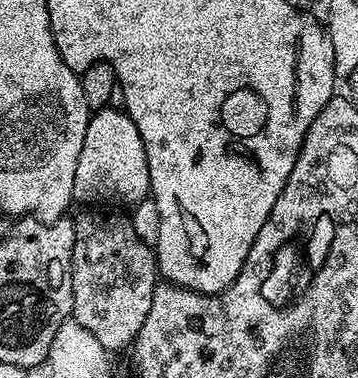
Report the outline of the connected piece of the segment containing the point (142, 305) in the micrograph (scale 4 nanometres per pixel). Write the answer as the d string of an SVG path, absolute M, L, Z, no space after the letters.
M88 208L83 212L85 214L75 215L74 218L76 231L74 232L74 256L72 257L72 318L78 324L82 324L82 328L86 328L86 332L90 332L90 336L95 336L98 339L98 344L102 344L102 348L106 348L109 352L124 349L124 351L127 351L135 343L142 324L146 324L146 316L150 313L150 304L154 300L154 292L158 285L156 256L153 247L147 246L138 236L138 232L134 232L131 217L124 215L123 218L120 215L123 213L105 212L100 208Z

